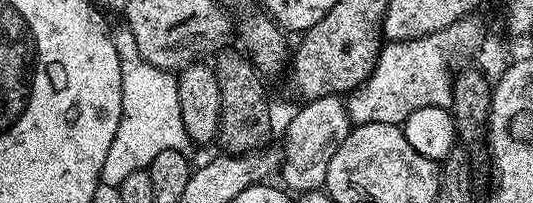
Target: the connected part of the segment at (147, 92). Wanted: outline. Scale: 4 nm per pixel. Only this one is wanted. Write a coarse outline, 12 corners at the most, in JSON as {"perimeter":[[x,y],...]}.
{"perimeter":[[129,27],[122,111],[100,182],[185,151],[177,77],[142,59]]}

